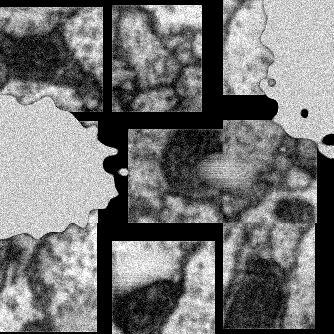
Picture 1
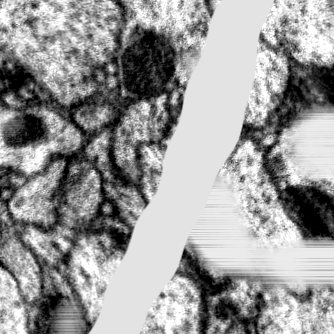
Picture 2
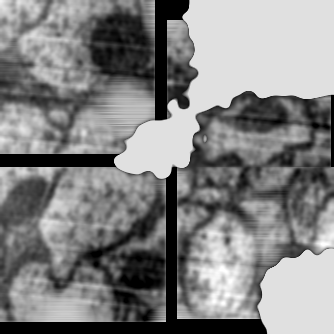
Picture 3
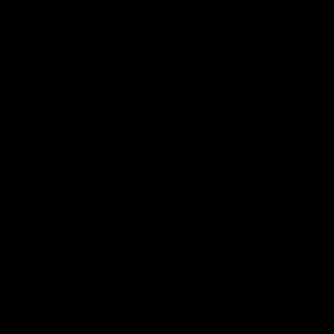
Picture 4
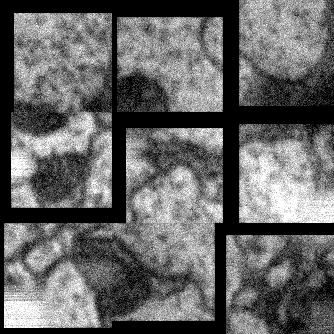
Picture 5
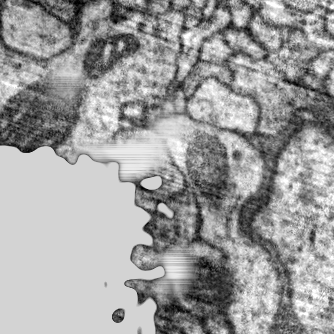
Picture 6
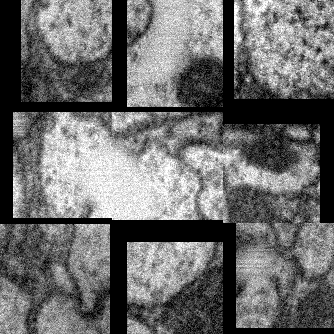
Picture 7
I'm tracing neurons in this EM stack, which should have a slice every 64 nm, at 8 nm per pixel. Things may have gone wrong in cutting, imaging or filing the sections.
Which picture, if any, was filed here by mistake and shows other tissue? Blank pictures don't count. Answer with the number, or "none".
6

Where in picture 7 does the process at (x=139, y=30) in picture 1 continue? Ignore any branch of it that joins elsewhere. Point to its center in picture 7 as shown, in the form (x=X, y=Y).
(x=314, y=251)

